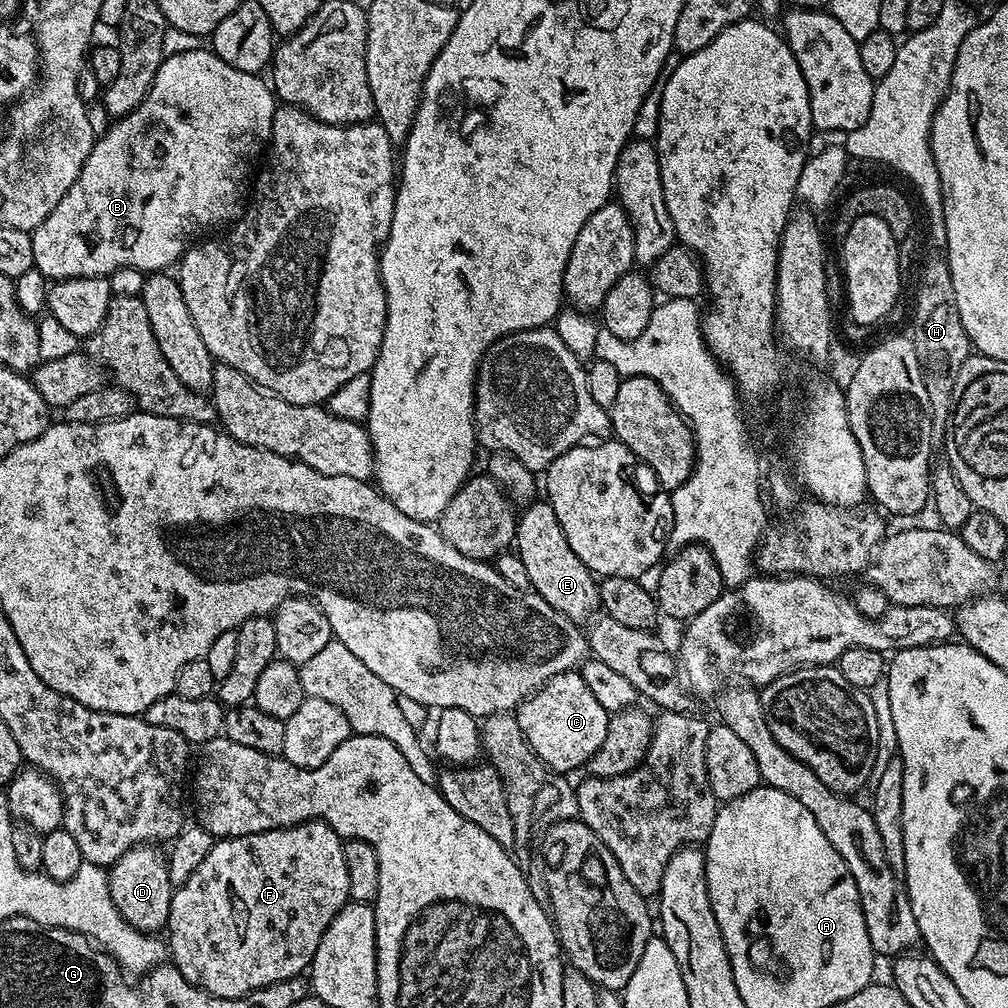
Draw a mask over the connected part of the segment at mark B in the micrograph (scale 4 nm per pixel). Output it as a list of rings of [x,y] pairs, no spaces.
[[[203,47],[198,50],[190,50],[186,54],[165,56],[144,101],[133,112],[119,117],[105,132],[102,132],[96,143],[92,145],[78,178],[74,178],[74,186],[70,186],[70,190],[66,190],[62,202],[58,202],[58,206],[54,206],[54,210],[50,210],[48,217],[39,226],[32,229],[36,269],[52,282],[82,278],[83,276],[109,277],[114,270],[119,268],[137,268],[138,271],[145,274],[163,272],[171,269],[171,264],[173,267],[179,261],[193,238],[200,238],[211,233],[208,232],[211,228],[220,228],[223,224],[228,223],[231,225],[239,220],[246,211],[246,193],[249,191],[250,177],[253,175],[252,163],[259,156],[261,159],[266,145],[272,139],[272,123],[278,107],[278,101],[271,87],[265,81],[263,84],[260,79],[261,77],[255,72],[234,70],[234,66],[222,62],[222,58],[218,58],[215,52],[205,50]]]

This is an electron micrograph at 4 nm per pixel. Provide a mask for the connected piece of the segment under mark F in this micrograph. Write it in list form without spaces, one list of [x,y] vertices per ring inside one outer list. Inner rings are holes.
[[[325,820],[217,839],[198,870],[173,891],[166,929],[171,963],[196,988],[231,1000],[283,980],[297,979],[300,971],[311,965],[326,926],[349,903],[349,890],[344,840]]]

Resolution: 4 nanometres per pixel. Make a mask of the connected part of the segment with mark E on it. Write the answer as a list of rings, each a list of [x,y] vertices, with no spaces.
[[[533,502],[519,513],[516,522],[514,551],[522,558],[526,574],[532,583],[531,591],[536,592],[554,610],[558,610],[567,620],[588,622],[597,615],[600,608],[600,586],[597,577],[570,550],[562,526],[558,526],[558,514],[547,502]]]

